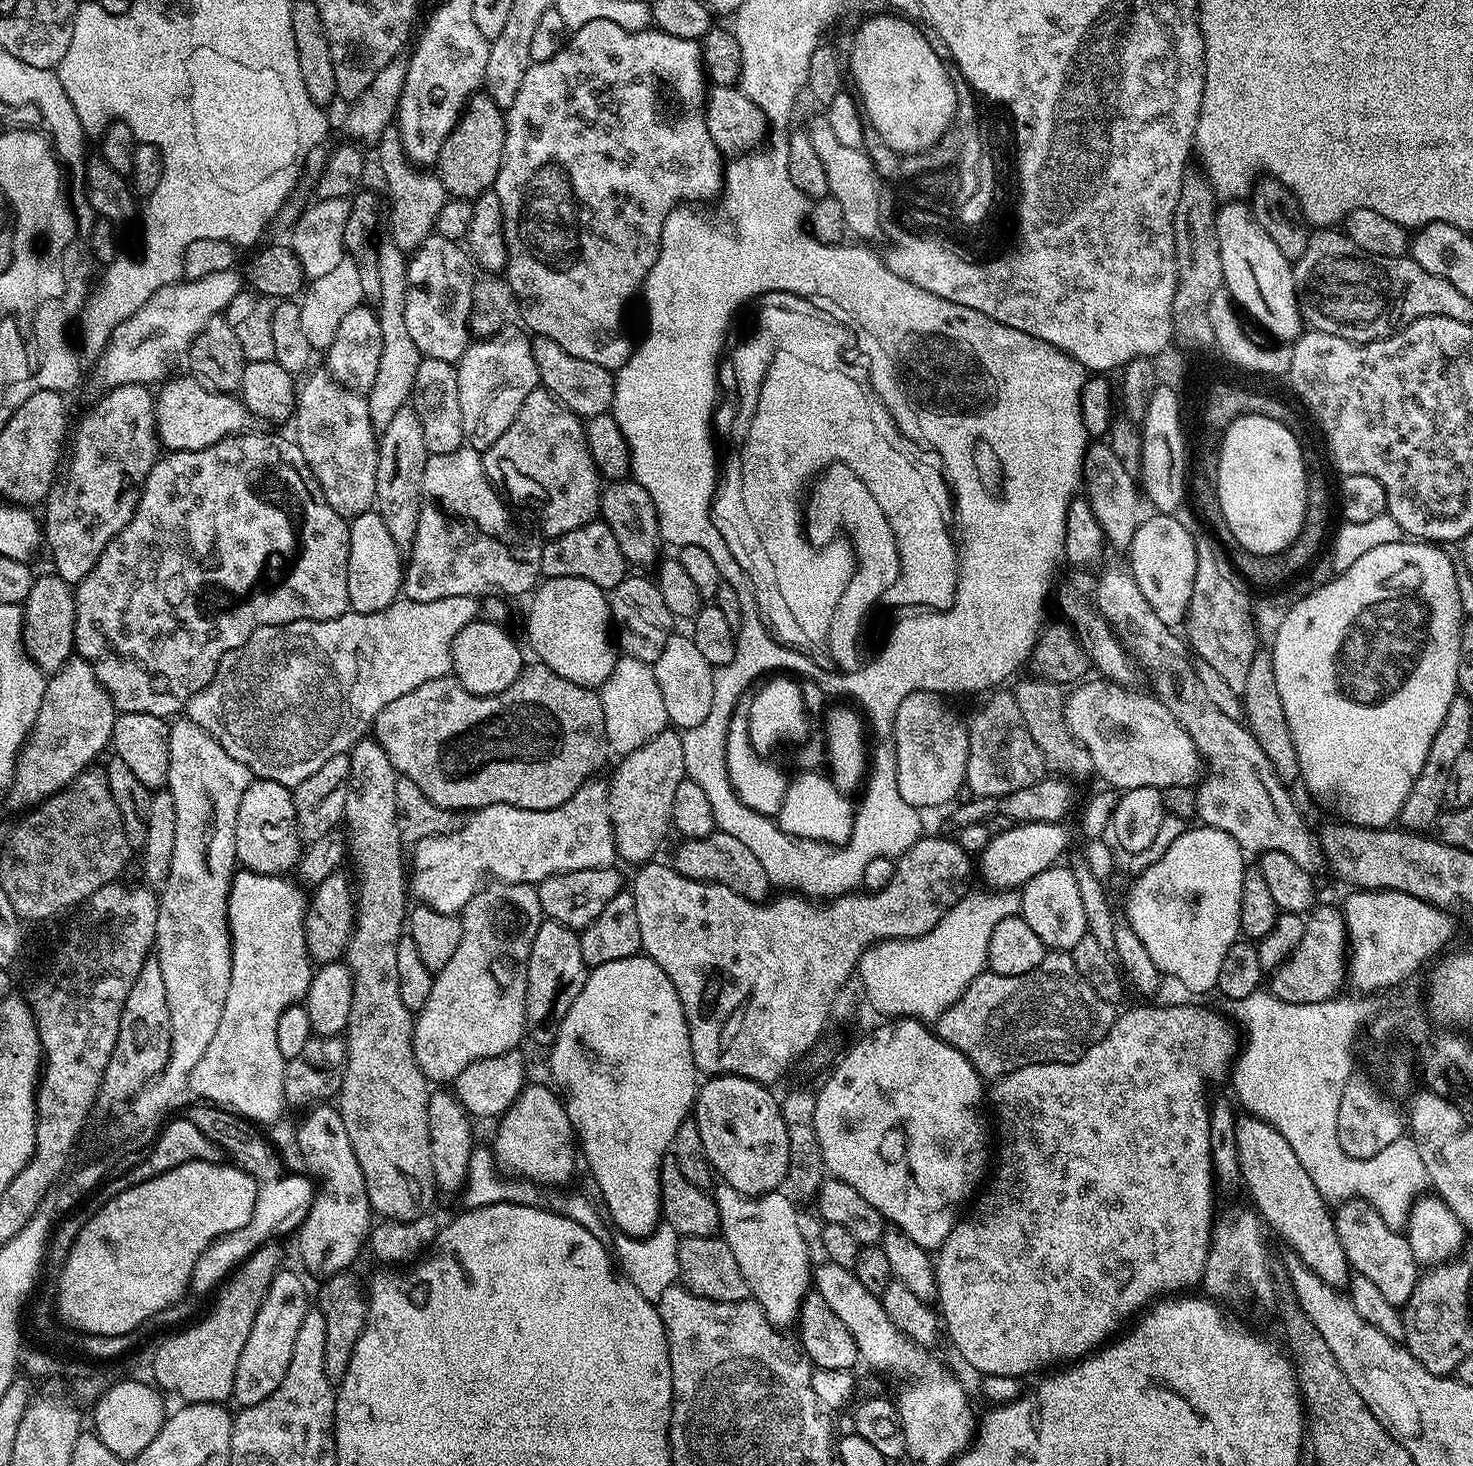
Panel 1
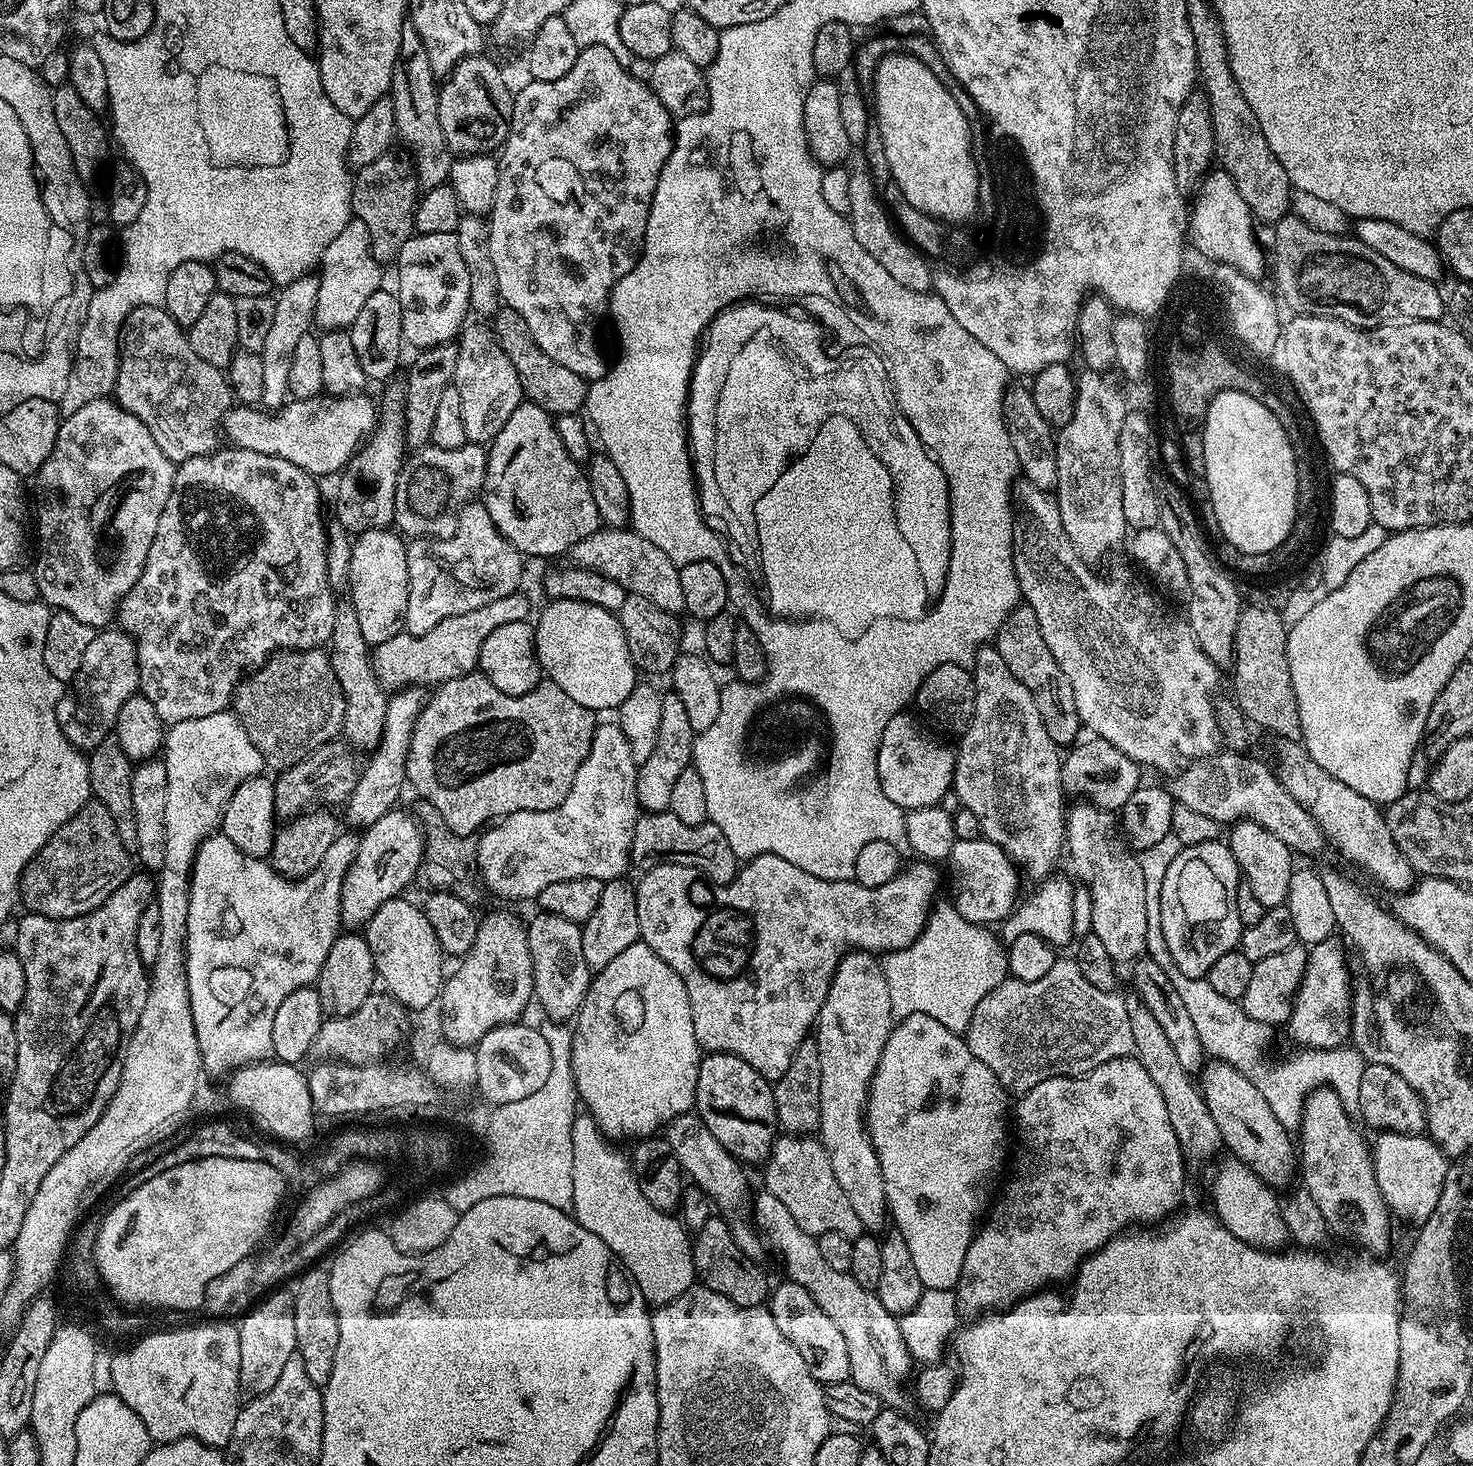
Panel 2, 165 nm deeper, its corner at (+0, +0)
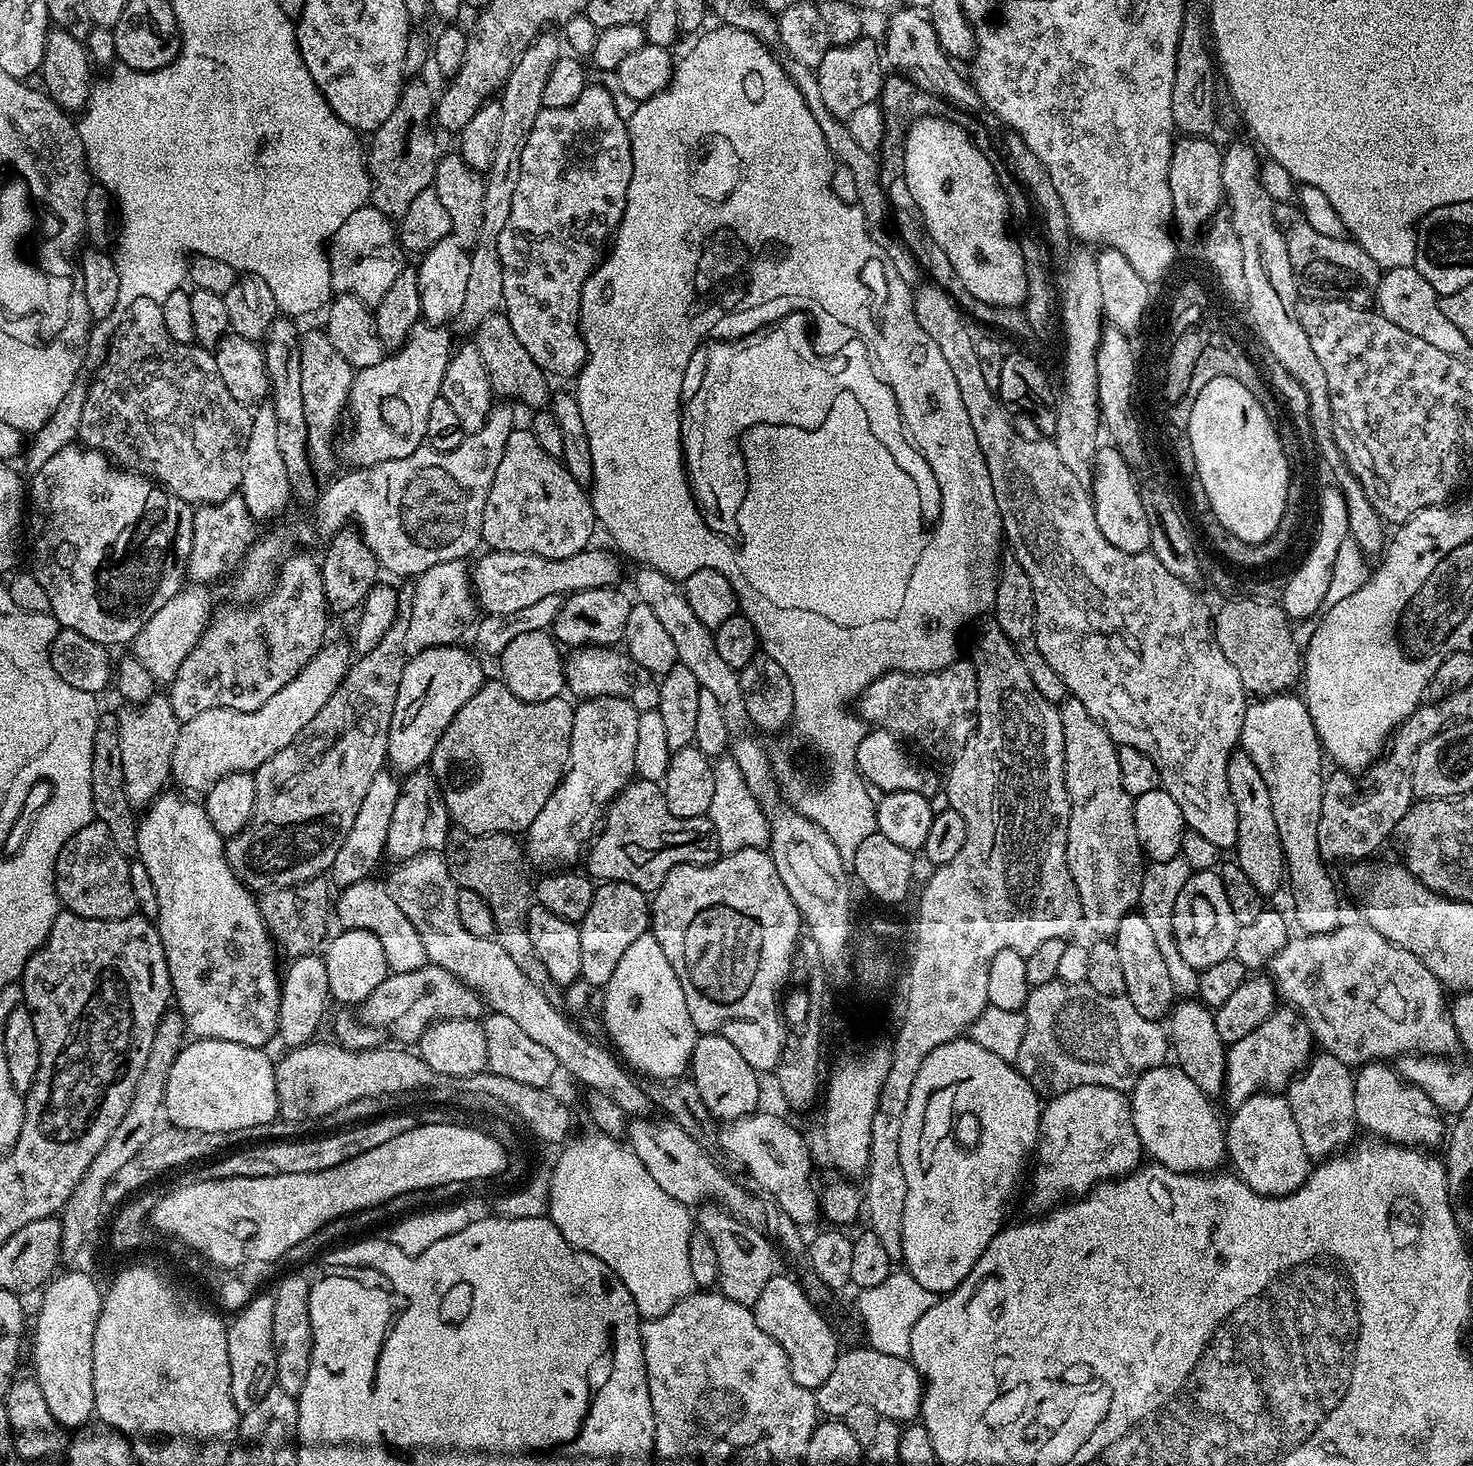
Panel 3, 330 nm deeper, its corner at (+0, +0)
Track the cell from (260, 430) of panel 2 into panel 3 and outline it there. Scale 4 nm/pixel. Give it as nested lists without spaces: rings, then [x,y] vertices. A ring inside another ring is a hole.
[[[417,322],[402,347],[389,351],[375,366],[366,366],[353,375],[347,407],[350,416],[352,412],[352,437],[344,448],[345,454],[353,460],[353,465],[369,468],[378,462],[406,458],[414,454],[414,450],[425,447],[426,421],[430,406],[434,403],[434,398],[441,396],[442,374],[446,374],[448,359],[454,351],[453,333],[448,333],[448,330],[438,324]]]

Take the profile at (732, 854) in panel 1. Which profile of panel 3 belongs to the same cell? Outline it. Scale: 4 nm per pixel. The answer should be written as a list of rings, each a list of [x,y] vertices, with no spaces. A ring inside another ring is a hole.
[[[636,778],[607,805],[600,834],[586,852],[586,872],[597,881],[626,882],[652,894],[674,866],[712,864],[720,855],[720,843],[707,816],[678,818],[670,814],[663,787],[655,780]]]

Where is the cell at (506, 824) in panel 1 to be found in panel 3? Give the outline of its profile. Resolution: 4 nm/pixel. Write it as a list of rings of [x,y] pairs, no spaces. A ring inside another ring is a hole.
[[[594,697],[581,699],[575,705],[574,730],[570,734],[570,756],[564,779],[554,790],[554,794],[542,806],[538,818],[529,826],[526,839],[526,856],[532,860],[540,870],[560,870],[565,866],[572,866],[576,859],[585,855],[586,849],[600,834],[602,821],[606,815],[606,806],[633,779],[634,745],[638,742],[638,718],[640,712],[631,702],[622,697]]]

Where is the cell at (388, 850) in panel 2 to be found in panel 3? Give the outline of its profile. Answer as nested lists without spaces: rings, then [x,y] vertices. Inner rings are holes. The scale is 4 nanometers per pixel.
[[[427,767],[409,772],[403,777],[386,845],[387,855],[392,855],[393,861],[409,860],[423,852],[440,852],[448,843],[450,817],[444,799],[439,794],[434,795],[436,791],[436,780]]]

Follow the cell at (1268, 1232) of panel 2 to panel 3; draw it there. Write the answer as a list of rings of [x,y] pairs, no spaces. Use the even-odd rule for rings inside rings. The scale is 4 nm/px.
[[[1165,1062],[1146,1070],[1130,1089],[1130,1103],[1134,1130],[1138,1130],[1145,1153],[1155,1163],[1175,1172],[1201,1174],[1215,1173],[1223,1165],[1220,1163],[1225,1163],[1228,1144],[1224,1140],[1226,1128],[1222,1116],[1220,1120],[1212,1105],[1215,1103],[1205,1092],[1198,1090],[1180,1068]]]

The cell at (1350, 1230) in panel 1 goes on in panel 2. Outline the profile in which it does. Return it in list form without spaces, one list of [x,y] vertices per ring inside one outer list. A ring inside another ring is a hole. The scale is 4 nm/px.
[[[1330,1087],[1316,1088],[1304,1099],[1304,1113],[1302,1114],[1302,1122],[1298,1129],[1298,1175],[1300,1174],[1302,1186],[1310,1194],[1310,1198],[1314,1198],[1314,1206],[1318,1206],[1318,1210],[1322,1210],[1322,1218],[1327,1222],[1329,1229],[1333,1233],[1336,1232],[1340,1236],[1344,1236],[1349,1232],[1362,1247],[1365,1248],[1365,1253],[1371,1254],[1373,1257],[1380,1258],[1385,1254],[1384,1251],[1392,1244],[1392,1222],[1390,1219],[1390,1213],[1388,1211],[1388,1203],[1382,1198],[1382,1190],[1378,1190],[1378,1182],[1376,1181],[1376,1175],[1374,1174],[1374,1166],[1372,1165],[1372,1154],[1369,1145],[1364,1145],[1364,1136],[1358,1129],[1352,1125],[1349,1109],[1344,1107],[1342,1098],[1338,1098],[1338,1094]]]

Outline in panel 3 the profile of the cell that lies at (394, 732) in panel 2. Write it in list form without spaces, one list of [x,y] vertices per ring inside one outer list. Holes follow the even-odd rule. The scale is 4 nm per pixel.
[[[443,644],[407,657],[402,682],[398,682],[398,698],[394,698],[394,718],[390,718],[387,763],[393,773],[407,774],[425,767],[432,759],[434,746],[438,746],[438,738],[454,722],[454,714],[484,685],[486,673],[480,665],[481,657],[460,647]]]

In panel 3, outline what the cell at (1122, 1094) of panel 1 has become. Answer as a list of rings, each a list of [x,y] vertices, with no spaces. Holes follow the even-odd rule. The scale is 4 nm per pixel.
[[[1078,1086],[1051,1097],[1040,1113],[1039,1141],[1034,1149],[1036,1173],[1028,1204],[1033,1213],[1044,1214],[1069,1197],[1091,1193],[1105,1180],[1119,1180],[1141,1167],[1144,1146],[1134,1130],[1129,1097],[1106,1086]]]

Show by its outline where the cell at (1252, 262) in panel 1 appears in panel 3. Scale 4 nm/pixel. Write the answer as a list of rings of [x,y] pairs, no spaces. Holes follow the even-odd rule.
[[[1184,136],[1175,141],[1170,158],[1172,219],[1175,231],[1179,235],[1181,232],[1188,240],[1194,239],[1196,235],[1197,239],[1225,203],[1226,197],[1222,186],[1223,161],[1221,145],[1216,145],[1212,138]]]

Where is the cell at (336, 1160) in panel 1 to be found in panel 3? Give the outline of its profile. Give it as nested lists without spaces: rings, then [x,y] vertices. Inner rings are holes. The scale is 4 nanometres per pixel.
[[[196,1038],[185,1043],[174,1058],[174,1066],[170,1066],[166,1082],[163,1111],[166,1120],[168,1116],[167,1123],[186,1130],[236,1131],[277,1119],[280,1107],[276,1097],[276,1066],[273,1057],[266,1053],[264,1048],[251,1048],[225,1040]]]

